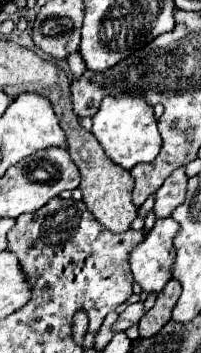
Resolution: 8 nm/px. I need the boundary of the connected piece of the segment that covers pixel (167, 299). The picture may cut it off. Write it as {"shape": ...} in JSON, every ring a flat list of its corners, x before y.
{"shape":[[172,279,158,293,154,307,138,321,140,337,152,337,152,333,158,333,170,321,170,313,172,313,174,303,178,301,178,297,180,297,180,285,178,285,178,281]]}

